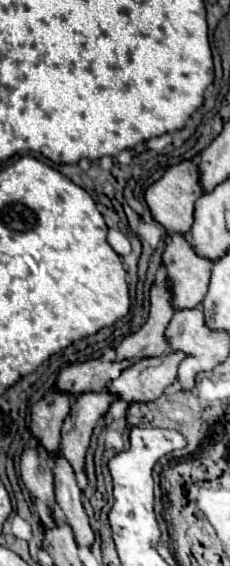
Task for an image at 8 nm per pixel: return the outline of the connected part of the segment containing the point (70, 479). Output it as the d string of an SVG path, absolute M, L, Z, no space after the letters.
M62 454L56 456L54 466L54 492L56 492L56 504L60 506L66 524L72 528L76 544L92 548L94 544L94 532L88 524L88 516L82 506L82 492L78 488L78 480L70 464L64 460Z

